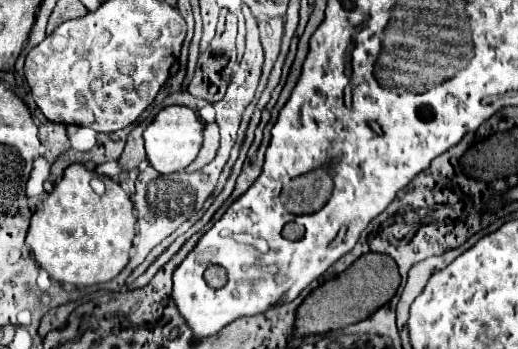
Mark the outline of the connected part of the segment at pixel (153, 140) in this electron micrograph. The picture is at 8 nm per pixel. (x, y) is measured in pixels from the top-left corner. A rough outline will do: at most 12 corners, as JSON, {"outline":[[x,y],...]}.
{"outline":[[161,109],[143,133],[161,175],[185,169],[203,145],[201,117]]}

